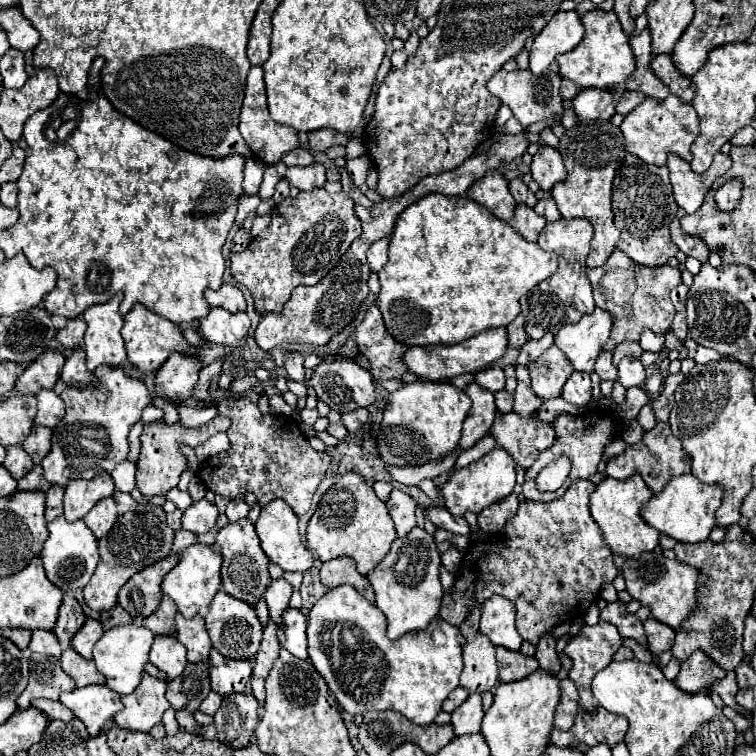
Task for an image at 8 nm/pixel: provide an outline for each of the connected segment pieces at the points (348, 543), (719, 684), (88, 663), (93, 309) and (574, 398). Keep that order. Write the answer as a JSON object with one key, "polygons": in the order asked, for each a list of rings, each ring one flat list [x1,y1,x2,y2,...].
{"polygons":[[[347,471,337,477,337,483,323,493,307,525,307,547,313,549,321,561,329,561,339,555,353,557,361,575,367,575,371,569,375,569,375,565,387,555,387,549,395,537,397,533,393,519,385,503,357,471]],[[727,671,727,675,723,679,717,679,715,683,709,685,711,689,707,689,707,693,719,693,719,697,725,701,725,705,733,707,737,705,735,701,735,695,737,695,737,681,735,681,735,671]],[[71,645,61,653,61,667,65,673,73,677,77,687,85,687,91,683,105,683,105,677,99,673,91,659,83,659]],[[117,293,111,301,101,305,91,305,85,309,83,319,87,321,85,331,85,353,87,369,93,371,99,365,121,365,125,357,125,345,121,337,123,315,119,313,119,303,123,295]],[[573,371,567,379,567,385,563,385,561,397,567,403,573,403,577,407,585,407,591,399,591,377,585,371]]]}

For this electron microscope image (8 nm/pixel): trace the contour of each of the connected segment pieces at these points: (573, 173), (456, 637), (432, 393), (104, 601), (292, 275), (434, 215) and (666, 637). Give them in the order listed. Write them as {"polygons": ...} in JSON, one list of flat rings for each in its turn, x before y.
{"polygons":[[[579,121,575,127,565,131,559,141,559,153,567,167,567,179,557,183,551,193,557,203,557,209,563,217,587,217,595,229,591,241,591,253,587,257,587,267,599,267,611,255,617,239,619,229,613,225,613,211,611,211,611,185,619,165,625,159,625,145,619,127,611,125,609,121]],[[339,585,327,591,313,605,313,609,307,615,307,641,307,651,313,667,327,681,337,703,351,715,393,709,403,713,409,721,417,725,429,725,441,711,441,703,459,685,459,673,463,669,463,635,459,633,459,627,443,619,437,619,431,629,405,633,403,637,393,641,385,633,385,615,351,585]],[[417,381,403,385,389,395,389,403,383,411,383,421,377,433,377,447,381,459,387,465,415,467,425,465,437,457,451,453,461,437,461,423,471,409,471,399,465,391,451,383]],[[127,511,117,517,113,529,99,541,99,565,83,589,83,597,93,611,111,609,117,603,121,587,141,569,171,555,175,531,153,511]],[[325,189,301,191,297,197,287,197,273,207,271,225,261,231,245,251,231,253,231,275,249,289,259,315,281,311,297,285,319,283,359,235,361,221,347,193,329,195]],[[431,193,409,205,395,223,389,243,389,261,379,271,381,291,377,295,377,305,383,313,387,331,395,341,407,347,461,343,483,329,507,327,519,313,521,295,551,277,555,269,555,253,543,251,537,243,529,243,509,223,493,217,483,205,469,197]],[[649,617,643,623,643,627,645,627,645,635,647,635,647,641,649,641,651,653,659,655,659,653,663,653,663,651,673,647,675,629,671,629,669,625,665,625,665,623,661,623,661,621,653,619,653,617]]]}

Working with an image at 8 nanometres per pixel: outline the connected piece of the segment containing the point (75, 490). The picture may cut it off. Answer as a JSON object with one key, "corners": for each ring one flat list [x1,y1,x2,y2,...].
{"corners":[[99,473,89,481,73,479,65,487,65,519,83,519,99,499,113,495,113,489,115,485,109,473]]}

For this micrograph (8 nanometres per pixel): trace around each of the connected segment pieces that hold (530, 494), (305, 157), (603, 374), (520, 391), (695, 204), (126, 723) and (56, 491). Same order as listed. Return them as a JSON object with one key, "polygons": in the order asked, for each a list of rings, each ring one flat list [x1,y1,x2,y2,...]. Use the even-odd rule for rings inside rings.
{"polygons":[[[597,409,597,411,589,411,581,417,573,417,573,415,559,415,555,419,555,431,557,431,557,437,559,441,555,441,545,453,539,455,539,459,527,469,525,473,525,483,523,483,523,495,527,499,533,499,533,501,553,501,557,499,561,493,555,491,555,493,541,493,537,487,535,487,535,477,537,473,541,471,541,467,545,467,547,463,551,463,553,459,561,457,561,455,569,456,571,459,571,473,569,473,569,479,567,479,567,487,569,483,577,481,577,479,589,479,593,473,597,473,597,465,601,461,601,453,603,453,603,447,617,435,615,433,615,425,613,425,613,419,609,419,611,415]],[[297,147,297,149,293,149,293,151,289,151,289,153,283,155,283,163,285,163,287,167,293,167,293,165,303,165,303,167,307,167,307,165,313,163,313,155,311,155,311,151]],[[611,351,599,353,597,363,595,363,595,373,597,373,601,379,611,379,611,381,617,379,617,369,615,369,613,363,611,363]],[[517,365,517,389,515,389,515,413,521,417,529,417,531,411,539,409,543,405,543,399,537,397,531,389,531,379,527,373,527,367]],[[717,153,711,167,703,175,697,175,691,171,687,161,683,161,677,155,671,155,667,159,667,169,671,175,671,187,673,187,673,197,677,205,685,213,695,213,701,207,705,193,709,191,713,181,725,175,729,167,731,167,731,157]],[[143,673,139,687,133,693,121,697,125,707,115,715,115,723,129,731,149,731,151,727,159,725,161,715,165,709,169,709,165,689,165,681]],[[51,485,47,491,47,521,53,521,55,517,63,515,63,487,61,485]]]}

